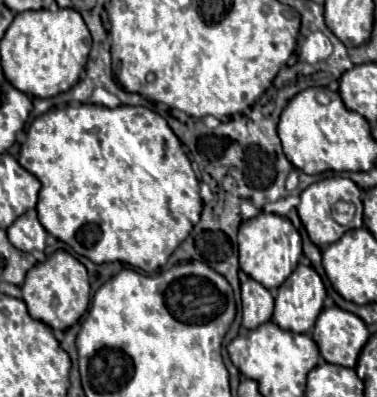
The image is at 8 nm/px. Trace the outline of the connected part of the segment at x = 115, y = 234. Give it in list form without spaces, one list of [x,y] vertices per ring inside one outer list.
[[[82,104],[78,108],[62,108],[62,110],[48,110],[46,114],[38,116],[32,126],[28,128],[26,134],[26,144],[22,144],[20,150],[20,158],[18,158],[20,166],[24,170],[28,170],[30,174],[34,174],[42,188],[38,194],[38,204],[36,204],[36,212],[40,214],[40,222],[44,222],[44,228],[48,230],[48,234],[52,234],[54,238],[66,242],[78,256],[84,256],[88,260],[92,260],[94,264],[104,264],[104,262],[124,262],[130,264],[134,268],[140,268],[144,272],[156,272],[160,266],[164,266],[168,262],[168,258],[172,256],[172,252],[178,248],[178,244],[182,240],[186,240],[186,236],[190,234],[190,230],[194,228],[194,224],[198,224],[200,220],[200,212],[202,212],[202,200],[200,200],[200,182],[190,166],[190,160],[180,144],[180,140],[176,138],[176,134],[170,130],[170,126],[166,124],[166,120],[158,114],[154,114],[152,110],[144,108],[144,106],[118,106],[118,108],[104,108],[104,106],[90,106],[90,104]]]

